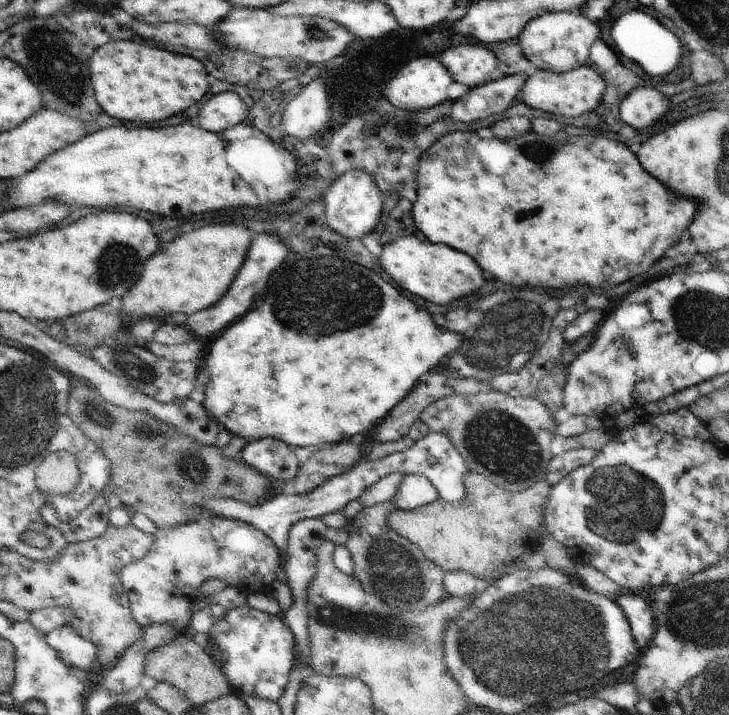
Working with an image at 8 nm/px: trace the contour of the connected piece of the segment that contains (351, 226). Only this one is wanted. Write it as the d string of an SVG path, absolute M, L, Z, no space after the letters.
M350 171L338 177L323 196L325 218L329 227L347 239L364 238L366 234L375 233L376 225L382 214L381 190L372 177L364 171Z

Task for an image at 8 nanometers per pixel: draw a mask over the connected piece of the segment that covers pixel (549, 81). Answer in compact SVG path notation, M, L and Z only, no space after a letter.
M586 65L567 73L551 73L536 68L526 77L519 99L531 109L544 110L544 112L562 116L582 116L584 112L596 110L604 90L606 90L605 79Z

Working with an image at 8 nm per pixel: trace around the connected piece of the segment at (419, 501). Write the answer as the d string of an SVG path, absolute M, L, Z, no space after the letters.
M405 474L393 501L398 509L409 511L433 503L438 498L438 491L427 476Z

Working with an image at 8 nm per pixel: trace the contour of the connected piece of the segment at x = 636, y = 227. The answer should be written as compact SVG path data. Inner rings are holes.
M566 126L568 134L566 142L560 142L562 132L554 138L548 136L538 136L533 130L526 133L522 138L512 138L512 140L482 140L478 133L470 131L454 131L448 133L441 139L438 139L432 146L426 149L421 156L421 162L417 174L416 181L418 183L417 198L412 207L412 216L415 227L424 233L426 239L433 243L444 243L460 252L470 254L486 272L494 274L498 280L518 286L518 288L530 288L534 286L534 290L538 290L536 286L544 286L550 290L566 290L574 284L586 284L586 286L600 286L600 284L610 284L612 288L636 278L638 274L644 274L654 266L662 256L666 256L666 250L679 242L682 236L686 236L686 230L693 221L699 206L697 201L689 197L672 196L668 194L668 190L654 180L652 176L648 176L648 172L644 172L640 168L638 158L624 146L618 142L610 142L606 138L574 138L574 126ZM604 266L610 266L614 272L610 276L602 274Z

